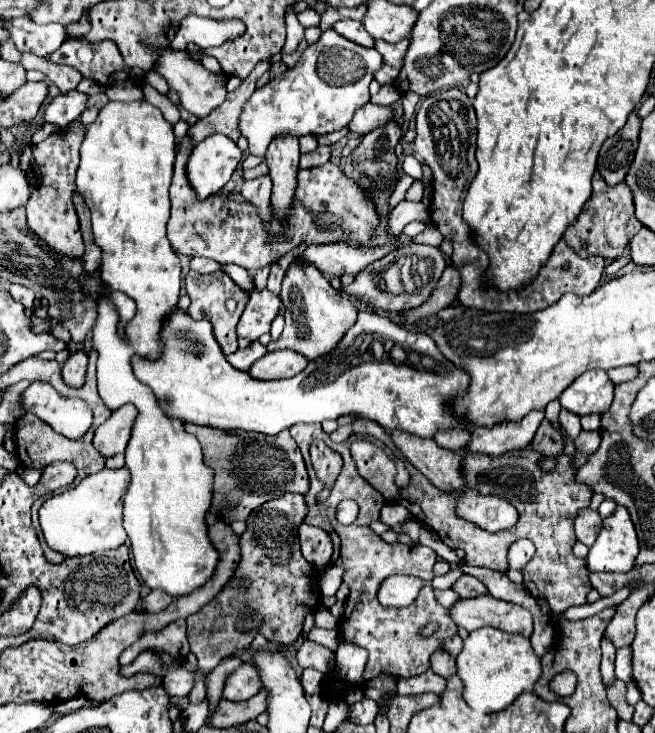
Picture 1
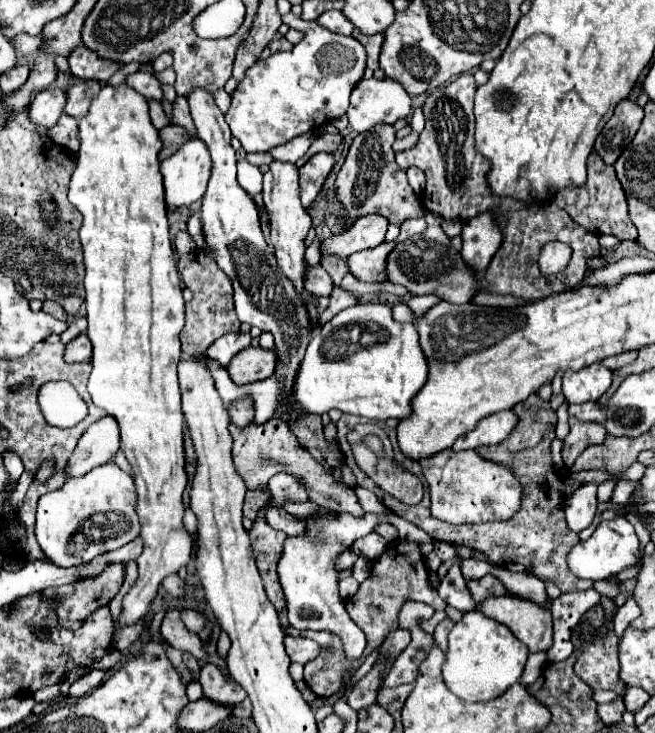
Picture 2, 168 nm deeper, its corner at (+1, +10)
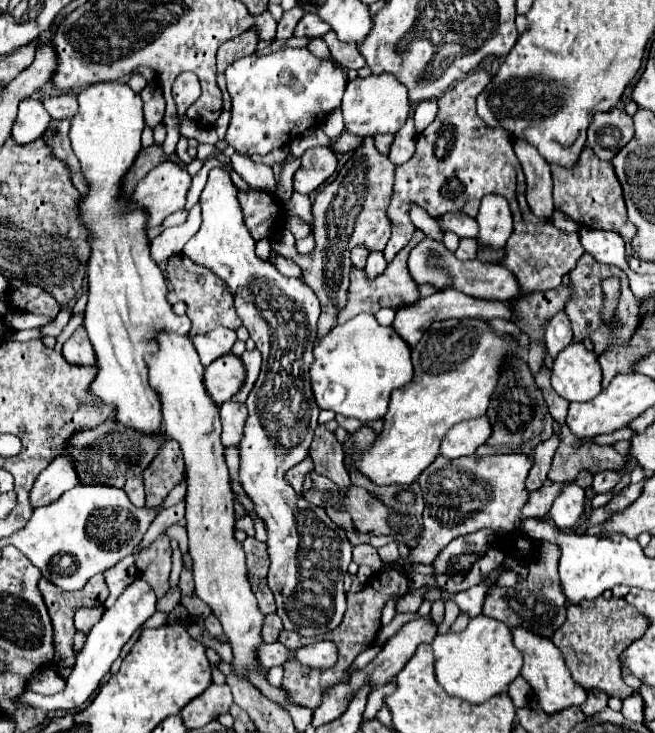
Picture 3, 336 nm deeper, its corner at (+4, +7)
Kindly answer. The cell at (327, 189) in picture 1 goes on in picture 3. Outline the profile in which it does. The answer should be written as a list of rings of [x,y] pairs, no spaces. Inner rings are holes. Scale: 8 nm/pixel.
[[[313,147],[303,153],[301,167],[295,173],[293,189],[297,193],[311,193],[321,187],[335,171],[337,157],[327,147]]]

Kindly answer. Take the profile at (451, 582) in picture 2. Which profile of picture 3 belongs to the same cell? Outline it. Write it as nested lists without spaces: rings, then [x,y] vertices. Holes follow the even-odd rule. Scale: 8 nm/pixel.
[[[475,585],[467,591],[459,591],[455,593],[455,603],[459,605],[459,609],[463,613],[467,613],[469,617],[477,617],[481,613],[483,607],[483,597],[487,595],[487,587],[485,585]]]

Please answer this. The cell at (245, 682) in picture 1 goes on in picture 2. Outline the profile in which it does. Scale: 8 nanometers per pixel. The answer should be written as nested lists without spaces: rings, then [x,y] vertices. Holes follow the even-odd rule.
[[[212,664],[202,666],[200,684],[202,684],[202,696],[220,706],[238,706],[246,698],[244,688],[234,680],[226,680],[224,674]]]

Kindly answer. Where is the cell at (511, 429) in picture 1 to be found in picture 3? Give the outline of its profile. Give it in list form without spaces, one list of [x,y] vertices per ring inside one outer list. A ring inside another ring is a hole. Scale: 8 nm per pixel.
[[[477,417],[471,421],[463,421],[451,431],[447,431],[443,443],[441,443],[441,455],[449,459],[457,459],[463,455],[473,455],[479,445],[483,445],[491,437],[491,423],[489,419]]]

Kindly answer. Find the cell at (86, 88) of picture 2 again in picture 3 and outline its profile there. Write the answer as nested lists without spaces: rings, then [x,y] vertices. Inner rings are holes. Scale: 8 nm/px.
[[[75,93],[53,95],[49,99],[43,99],[43,105],[53,119],[69,119],[69,121],[75,117],[77,107],[79,107]]]

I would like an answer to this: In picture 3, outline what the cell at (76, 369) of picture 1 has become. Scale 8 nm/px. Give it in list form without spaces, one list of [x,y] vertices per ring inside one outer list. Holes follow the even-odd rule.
[[[79,327],[65,343],[63,343],[63,357],[71,365],[95,365],[95,351],[87,337],[87,331]]]

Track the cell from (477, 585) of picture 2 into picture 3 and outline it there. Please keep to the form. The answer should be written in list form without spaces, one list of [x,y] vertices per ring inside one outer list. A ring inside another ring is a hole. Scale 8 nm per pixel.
[[[549,541],[539,543],[539,553],[535,553],[535,565],[529,567],[527,581],[519,581],[513,587],[497,587],[495,583],[489,585],[489,593],[485,595],[483,603],[483,615],[503,621],[509,627],[515,625],[527,625],[527,629],[551,637],[559,625],[565,621],[565,595],[561,591],[559,573],[557,573],[557,561],[559,561],[559,549],[557,545]]]

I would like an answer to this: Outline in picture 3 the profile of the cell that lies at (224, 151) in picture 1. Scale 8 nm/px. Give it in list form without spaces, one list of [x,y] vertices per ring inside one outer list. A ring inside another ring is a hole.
[[[163,161],[133,191],[133,199],[147,207],[149,227],[157,227],[163,219],[175,211],[181,211],[187,203],[187,193],[191,187],[189,171],[173,161]]]

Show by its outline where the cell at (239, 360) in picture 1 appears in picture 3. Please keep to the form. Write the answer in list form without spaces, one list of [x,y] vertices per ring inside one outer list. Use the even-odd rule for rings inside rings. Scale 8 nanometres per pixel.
[[[215,329],[211,333],[193,337],[193,345],[195,345],[195,349],[201,357],[201,363],[205,367],[209,363],[213,363],[215,359],[219,359],[221,355],[229,353],[235,341],[237,341],[237,335],[231,329]]]

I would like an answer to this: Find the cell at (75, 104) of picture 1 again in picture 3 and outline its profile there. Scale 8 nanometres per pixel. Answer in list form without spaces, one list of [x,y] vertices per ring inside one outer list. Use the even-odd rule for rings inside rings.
[[[25,99],[19,105],[19,115],[13,125],[11,137],[17,143],[29,143],[41,137],[47,131],[47,125],[51,123],[51,115],[37,99]]]

